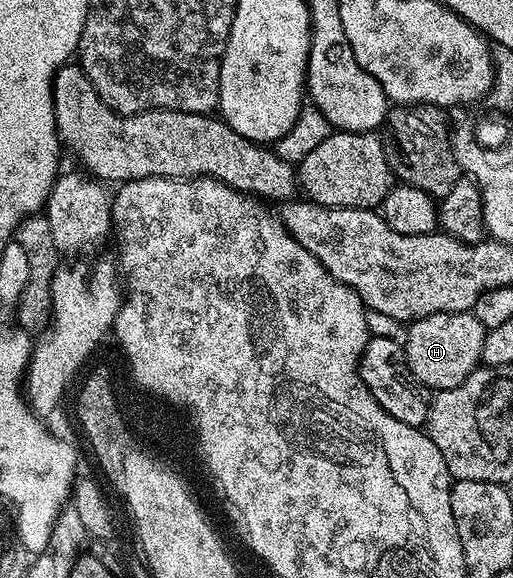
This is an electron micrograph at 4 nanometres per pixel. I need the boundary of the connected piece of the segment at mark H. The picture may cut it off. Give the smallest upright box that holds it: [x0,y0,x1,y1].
[402,311,487,391]

